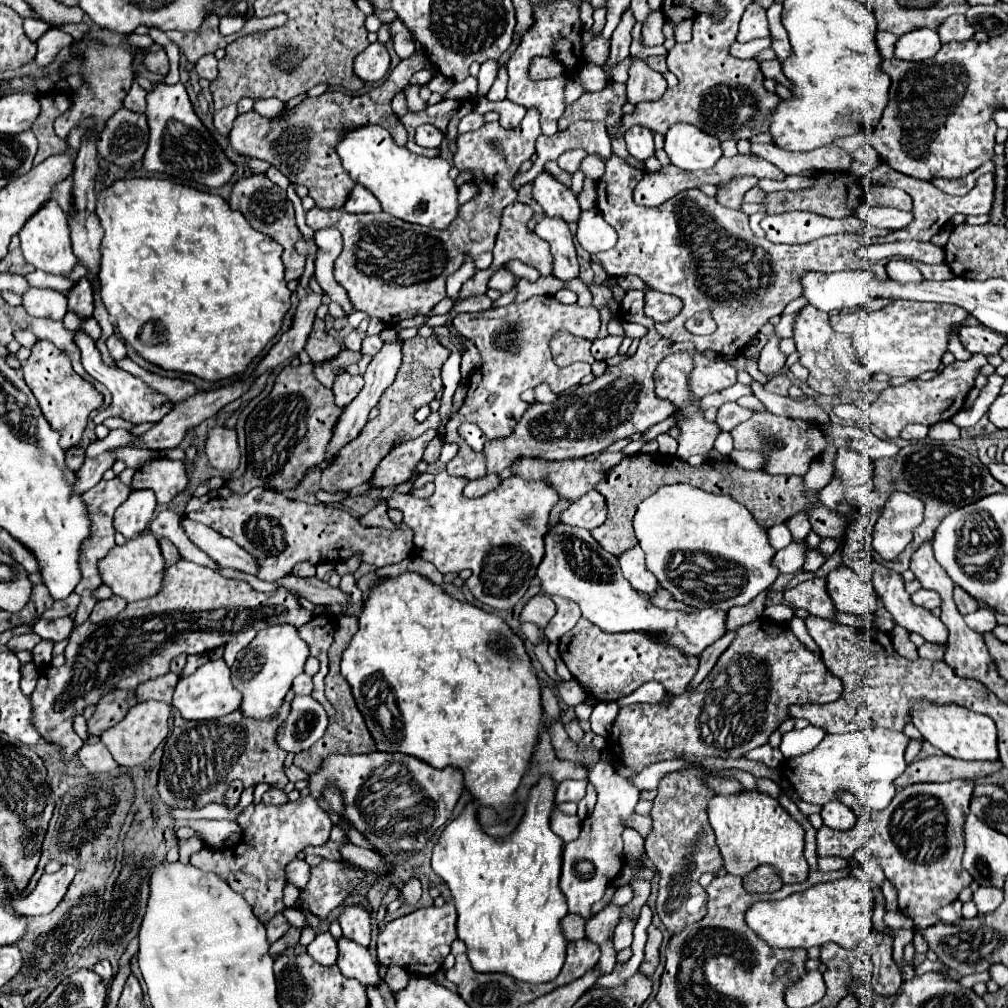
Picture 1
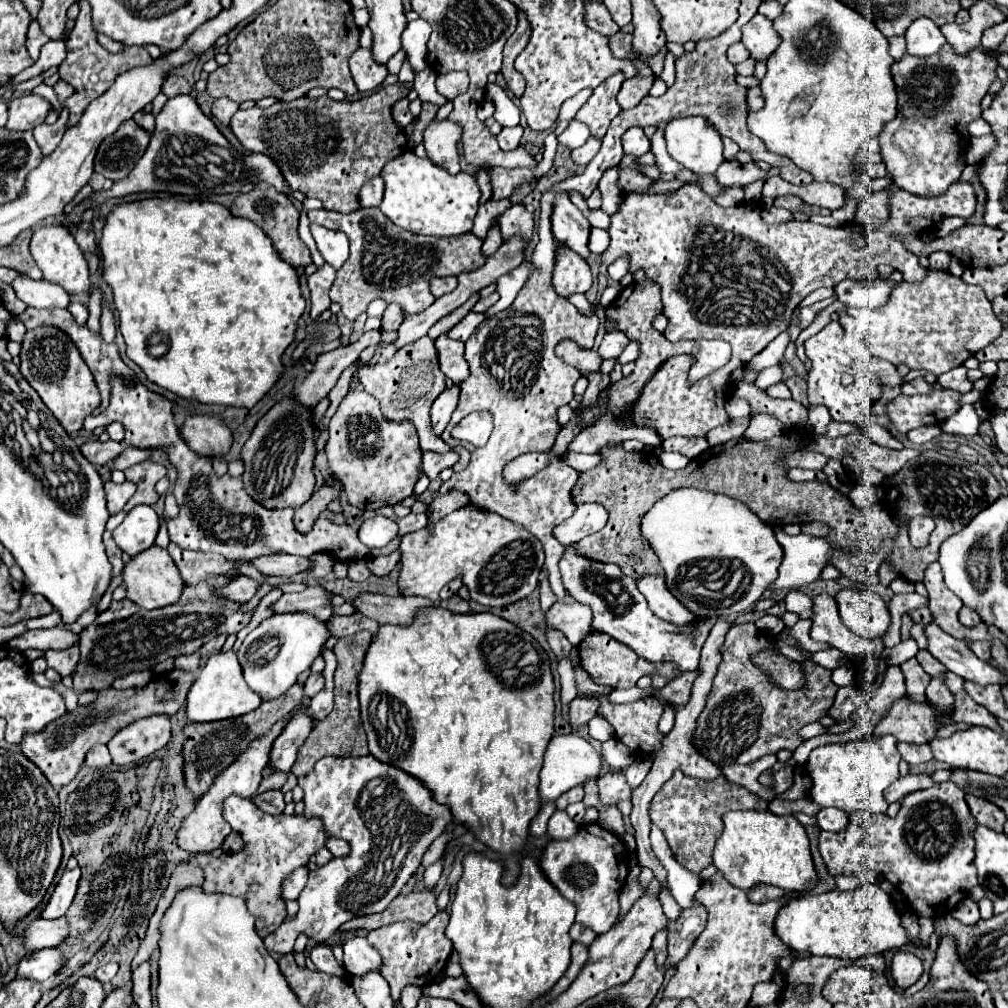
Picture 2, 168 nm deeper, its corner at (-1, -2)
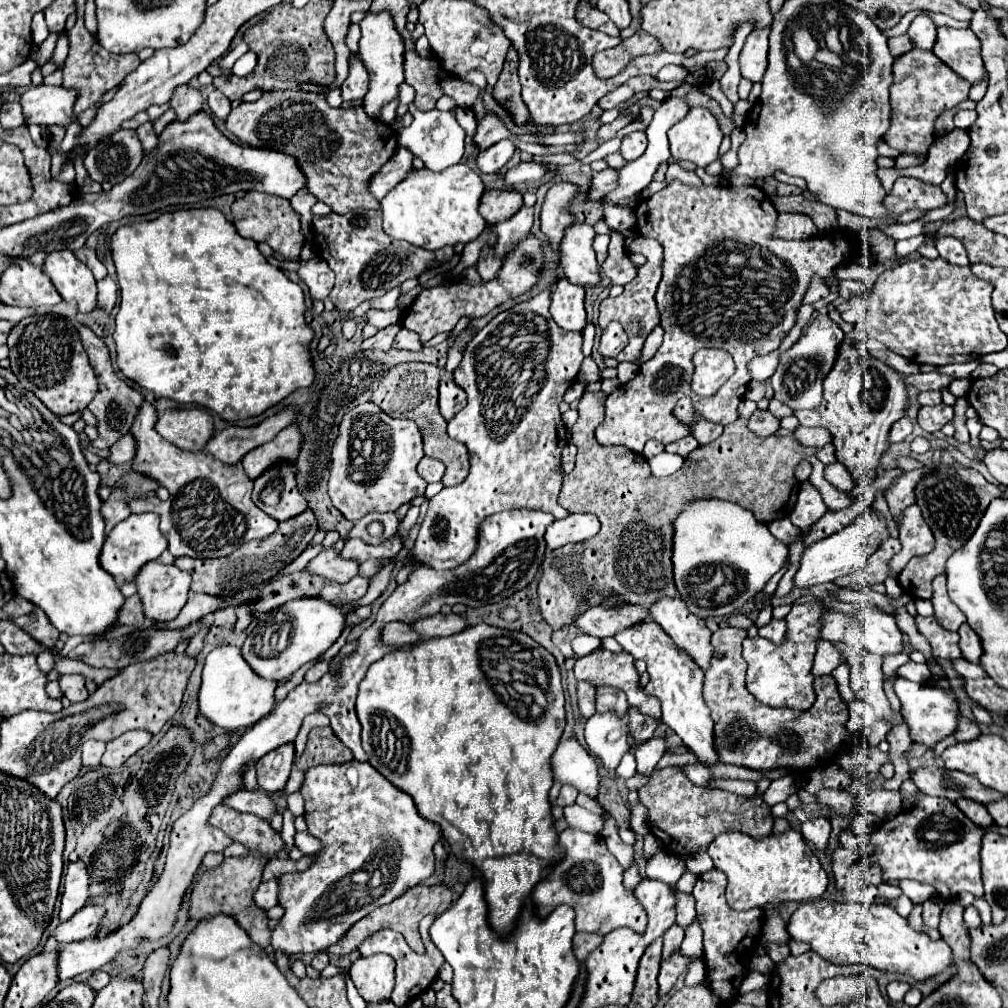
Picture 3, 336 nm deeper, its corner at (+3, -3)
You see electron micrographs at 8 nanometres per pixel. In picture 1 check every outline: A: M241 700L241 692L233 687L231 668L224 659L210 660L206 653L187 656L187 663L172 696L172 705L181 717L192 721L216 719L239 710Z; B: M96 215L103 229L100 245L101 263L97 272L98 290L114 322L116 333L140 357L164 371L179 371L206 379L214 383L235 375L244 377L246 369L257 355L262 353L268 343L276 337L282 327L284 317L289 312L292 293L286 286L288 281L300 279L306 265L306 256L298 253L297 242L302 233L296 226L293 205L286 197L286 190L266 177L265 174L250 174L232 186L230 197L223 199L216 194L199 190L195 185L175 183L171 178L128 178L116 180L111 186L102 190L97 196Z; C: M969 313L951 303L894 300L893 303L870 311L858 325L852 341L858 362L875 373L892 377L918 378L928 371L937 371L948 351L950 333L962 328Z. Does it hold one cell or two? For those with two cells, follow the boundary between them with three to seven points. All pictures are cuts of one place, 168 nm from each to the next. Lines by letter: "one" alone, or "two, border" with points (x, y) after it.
A: two, border (209, 660), (193, 672), (180, 677)
B: two, border (227, 199), (227, 203), (254, 228), (271, 237), (282, 248), (281, 260), (286, 282)
C: one

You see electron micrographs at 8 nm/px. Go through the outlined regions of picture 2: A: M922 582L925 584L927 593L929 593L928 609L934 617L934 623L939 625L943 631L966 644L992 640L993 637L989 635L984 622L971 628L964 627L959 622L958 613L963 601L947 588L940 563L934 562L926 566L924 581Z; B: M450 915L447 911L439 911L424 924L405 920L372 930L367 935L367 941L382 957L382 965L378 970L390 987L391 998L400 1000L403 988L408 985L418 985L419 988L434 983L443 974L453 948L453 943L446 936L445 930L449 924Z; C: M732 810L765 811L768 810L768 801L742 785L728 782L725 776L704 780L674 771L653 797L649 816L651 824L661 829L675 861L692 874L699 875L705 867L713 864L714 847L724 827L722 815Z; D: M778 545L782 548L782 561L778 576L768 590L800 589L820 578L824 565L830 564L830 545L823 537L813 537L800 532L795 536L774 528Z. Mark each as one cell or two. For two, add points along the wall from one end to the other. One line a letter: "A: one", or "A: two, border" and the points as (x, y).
A: one
B: one
C: one
D: one

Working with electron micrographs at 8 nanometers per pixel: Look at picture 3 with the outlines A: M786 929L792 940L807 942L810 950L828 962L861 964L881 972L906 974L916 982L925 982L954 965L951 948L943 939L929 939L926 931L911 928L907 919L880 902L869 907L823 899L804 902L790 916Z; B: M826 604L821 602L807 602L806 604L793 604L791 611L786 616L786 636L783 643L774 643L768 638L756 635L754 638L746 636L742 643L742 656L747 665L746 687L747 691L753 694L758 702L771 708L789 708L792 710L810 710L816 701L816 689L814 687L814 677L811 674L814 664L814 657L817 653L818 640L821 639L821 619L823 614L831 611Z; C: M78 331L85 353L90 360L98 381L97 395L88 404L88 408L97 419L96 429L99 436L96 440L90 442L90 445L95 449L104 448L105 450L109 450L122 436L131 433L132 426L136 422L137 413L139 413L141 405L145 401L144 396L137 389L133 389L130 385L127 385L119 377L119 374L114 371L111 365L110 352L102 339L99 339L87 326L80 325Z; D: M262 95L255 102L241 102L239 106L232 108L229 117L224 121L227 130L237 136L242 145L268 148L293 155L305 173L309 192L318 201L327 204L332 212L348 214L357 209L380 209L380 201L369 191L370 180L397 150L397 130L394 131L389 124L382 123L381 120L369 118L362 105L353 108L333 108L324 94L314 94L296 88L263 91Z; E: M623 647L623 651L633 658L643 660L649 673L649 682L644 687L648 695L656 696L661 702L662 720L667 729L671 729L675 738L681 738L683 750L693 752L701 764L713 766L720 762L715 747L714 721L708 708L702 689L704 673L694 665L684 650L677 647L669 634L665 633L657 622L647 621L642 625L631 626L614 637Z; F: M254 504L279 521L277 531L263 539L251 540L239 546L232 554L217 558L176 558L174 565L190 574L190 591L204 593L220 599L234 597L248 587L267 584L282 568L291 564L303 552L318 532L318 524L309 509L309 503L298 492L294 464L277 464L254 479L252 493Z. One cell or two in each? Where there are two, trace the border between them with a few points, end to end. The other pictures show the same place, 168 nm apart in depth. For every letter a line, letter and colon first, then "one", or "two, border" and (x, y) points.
A: one
B: one
C: one
D: one
E: one
F: two, border (308, 509), (294, 517), (279, 522)

